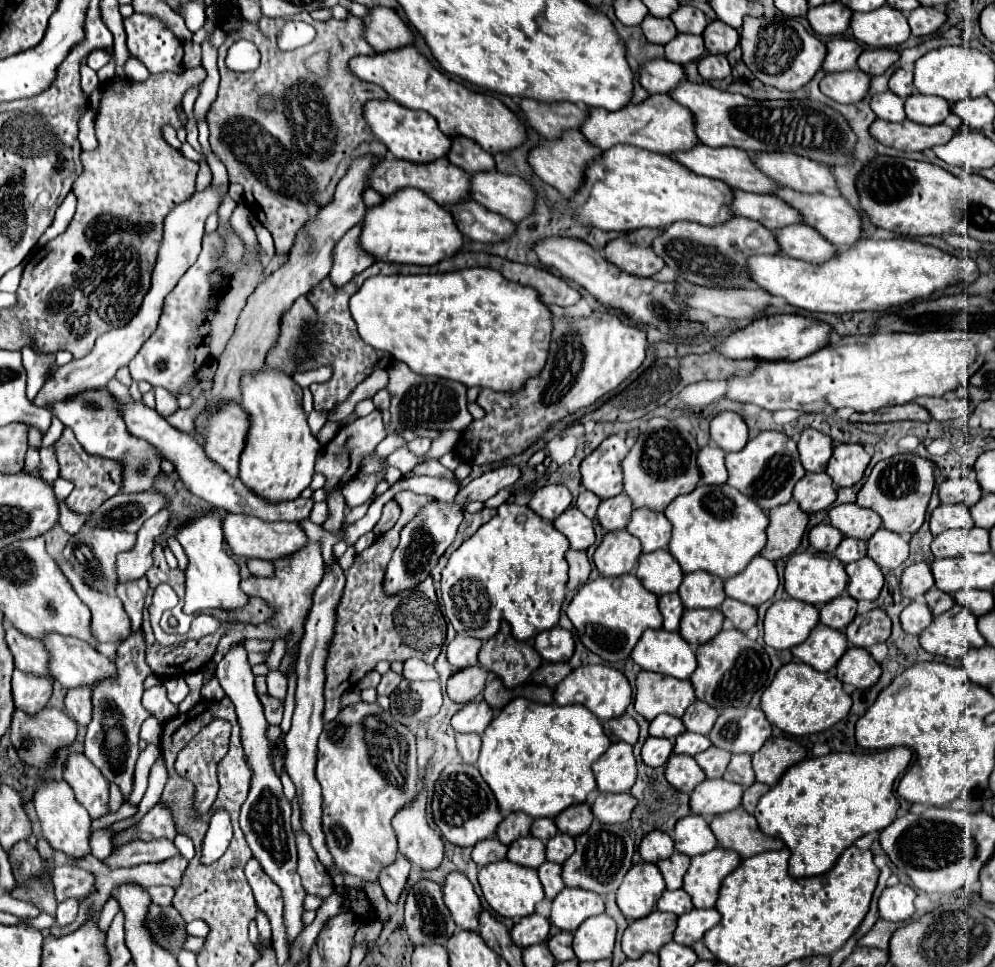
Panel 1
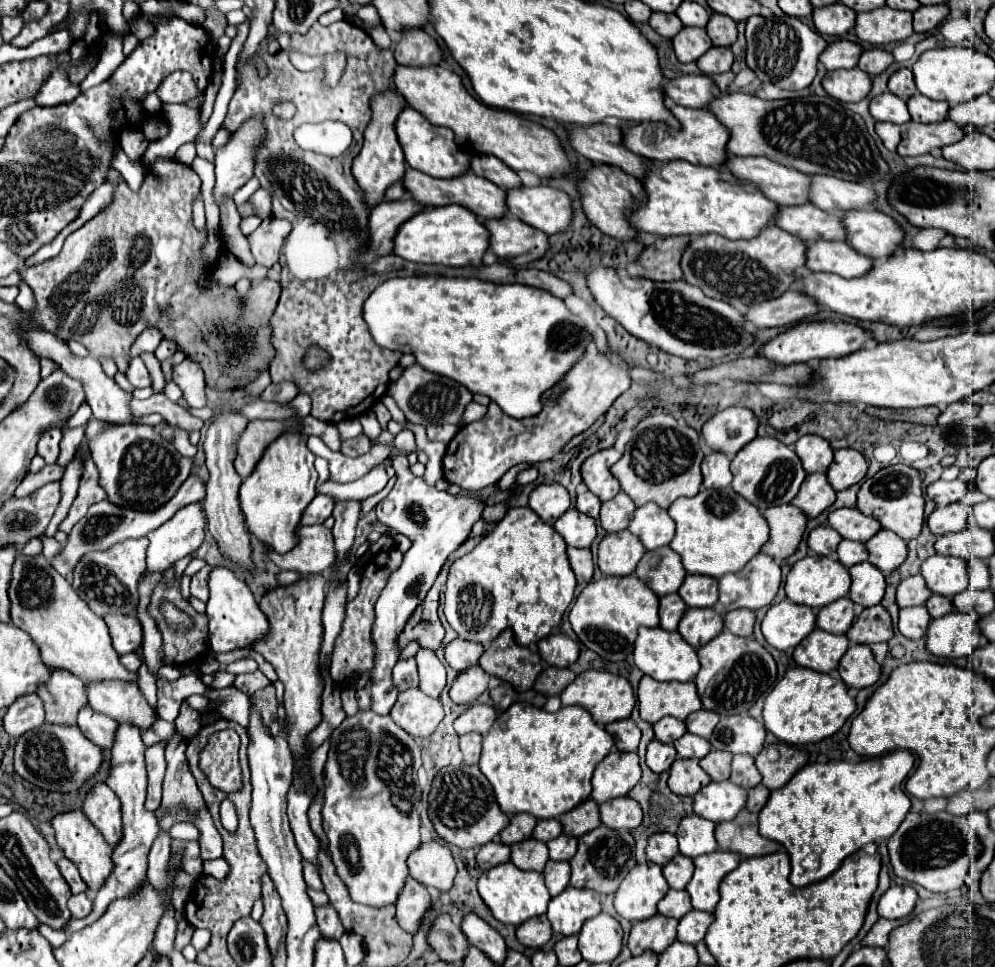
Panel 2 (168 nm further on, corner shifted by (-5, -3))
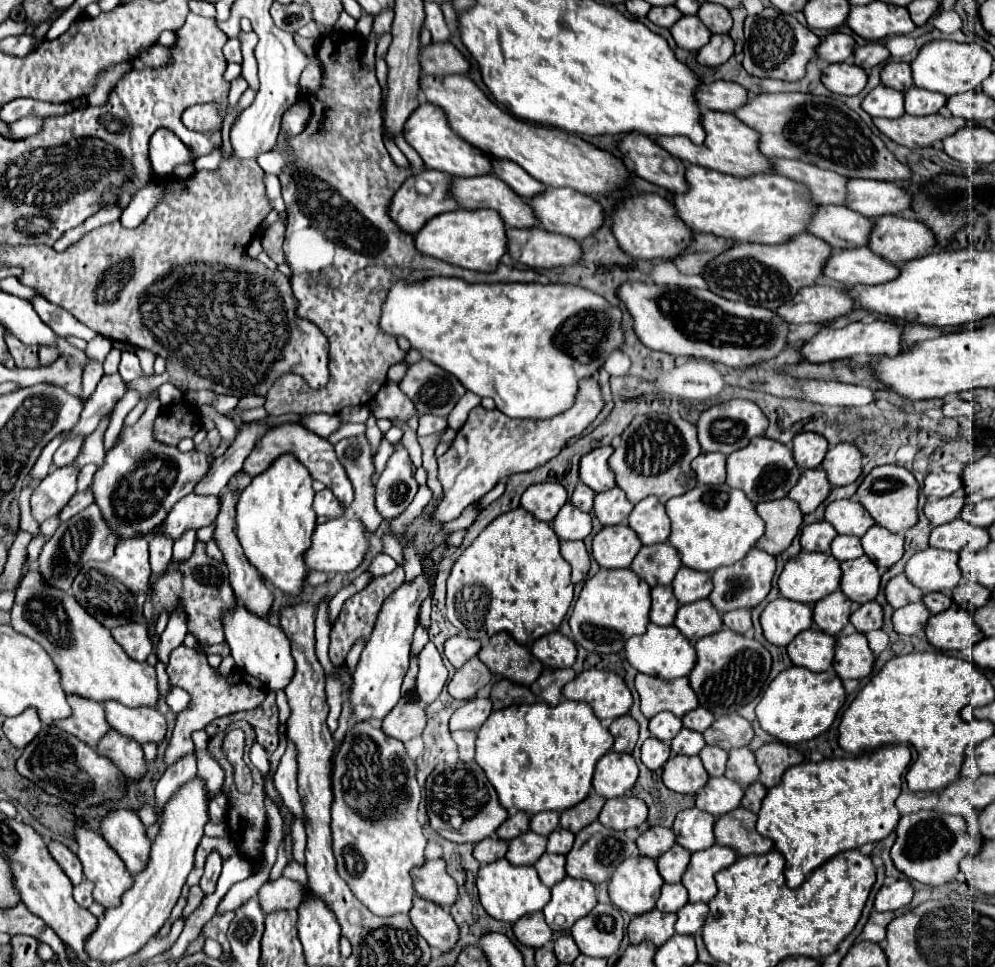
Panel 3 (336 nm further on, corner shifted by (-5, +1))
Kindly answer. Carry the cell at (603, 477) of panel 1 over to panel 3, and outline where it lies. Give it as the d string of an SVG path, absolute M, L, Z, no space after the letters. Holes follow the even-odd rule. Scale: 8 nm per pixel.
M598 447L580 459L580 481L596 493L616 487L614 471L608 467L608 457L612 451L612 447Z

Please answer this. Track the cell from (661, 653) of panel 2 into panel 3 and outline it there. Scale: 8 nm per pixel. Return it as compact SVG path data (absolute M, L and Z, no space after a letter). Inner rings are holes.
M648 623L648 631L644 635L630 637L626 641L624 653L626 653L628 663L634 669L638 669L640 673L646 673L646 675L662 677L666 681L678 679L678 677L688 677L696 665L696 649L692 647L692 643L686 637L682 637L682 633L674 625L660 627L660 625Z

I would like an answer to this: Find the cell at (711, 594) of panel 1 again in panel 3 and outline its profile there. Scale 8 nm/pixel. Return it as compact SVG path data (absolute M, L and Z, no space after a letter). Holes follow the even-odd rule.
M680 567L672 581L672 589L674 589L676 599L684 605L684 603L708 599L710 591L712 591L712 581L710 581L708 573L694 571L690 567Z

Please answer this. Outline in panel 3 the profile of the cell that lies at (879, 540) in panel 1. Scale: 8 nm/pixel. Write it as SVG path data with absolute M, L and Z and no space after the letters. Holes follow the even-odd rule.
M872 525L860 541L864 555L882 571L892 567L904 555L904 535L890 533L880 525Z

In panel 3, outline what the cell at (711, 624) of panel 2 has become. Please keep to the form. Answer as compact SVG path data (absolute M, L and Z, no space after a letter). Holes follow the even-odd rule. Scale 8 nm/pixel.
M702 599L696 603L680 605L676 619L674 619L674 625L680 629L680 633L684 637L688 637L688 641L696 643L702 637L720 631L722 617L708 599Z

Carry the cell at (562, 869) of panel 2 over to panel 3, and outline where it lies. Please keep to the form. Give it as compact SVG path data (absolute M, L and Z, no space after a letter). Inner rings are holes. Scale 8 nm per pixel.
M544 853L544 857L534 863L534 867L536 867L536 871L538 871L540 881L542 881L544 885L548 885L548 887L552 887L554 883L558 883L558 881L562 881L562 879L566 877L566 871L564 871L566 859L564 859L564 855Z

